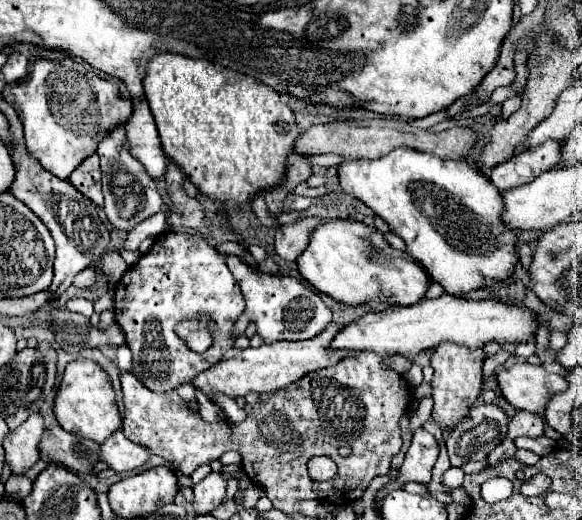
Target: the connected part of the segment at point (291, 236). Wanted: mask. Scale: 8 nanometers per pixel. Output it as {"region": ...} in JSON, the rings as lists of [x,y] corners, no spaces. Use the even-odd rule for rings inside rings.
{"region":[[[307,218],[295,224],[279,226],[275,234],[275,254],[287,262],[295,262],[295,258],[305,250],[309,242],[309,232],[321,222],[323,218]]]}

